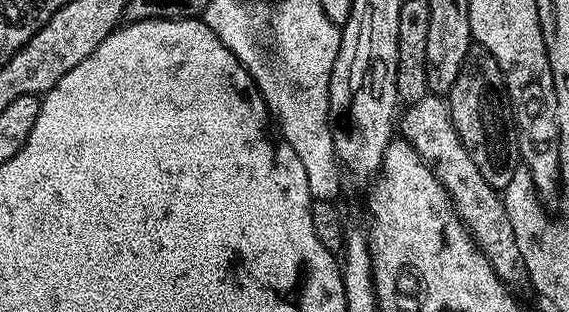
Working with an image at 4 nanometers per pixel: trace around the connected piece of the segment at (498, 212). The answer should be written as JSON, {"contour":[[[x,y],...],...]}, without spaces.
{"contour":[[[428,93],[420,101],[409,104],[403,113],[398,123],[401,136],[412,144],[414,151],[433,169],[434,175],[444,185],[458,218],[466,224],[471,239],[485,253],[494,272],[515,292],[529,292],[528,269],[524,265],[524,257],[520,257],[520,245],[516,245],[516,233],[512,233],[512,221],[508,221],[503,196],[495,187],[488,185],[480,169],[476,169],[476,161],[472,161],[470,151],[456,133],[449,104],[441,96]]]}

